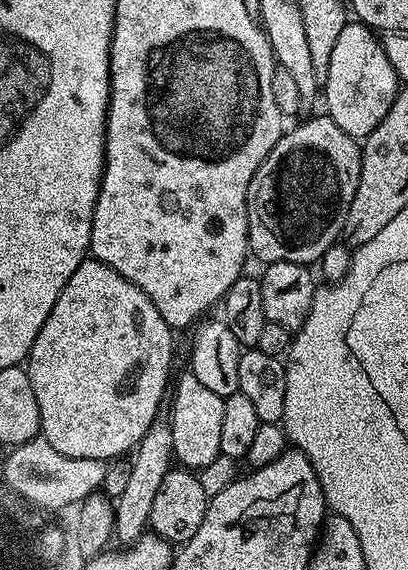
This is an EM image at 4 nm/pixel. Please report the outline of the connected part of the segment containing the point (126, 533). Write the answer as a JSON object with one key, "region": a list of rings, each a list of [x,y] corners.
{"region":[[[156,418],[146,431],[145,437],[134,451],[133,462],[130,461],[130,474],[125,491],[115,500],[115,535],[116,541],[129,546],[137,541],[148,527],[153,508],[153,501],[160,490],[164,476],[172,469],[174,452],[173,436],[170,425],[164,419]]]}

